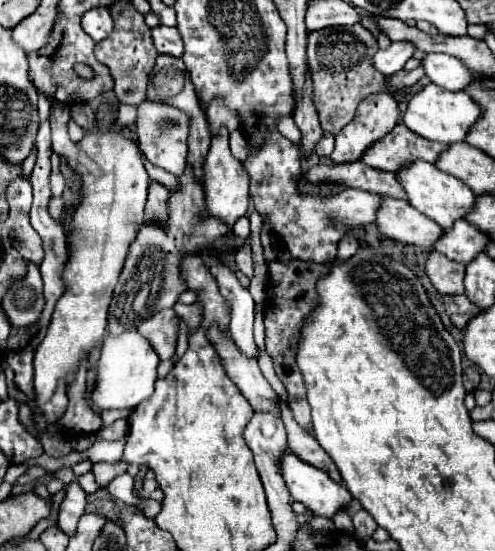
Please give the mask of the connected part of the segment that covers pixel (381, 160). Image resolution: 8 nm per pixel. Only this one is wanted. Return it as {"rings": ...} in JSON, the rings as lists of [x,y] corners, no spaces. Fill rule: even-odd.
{"rings":[[[397,123],[391,133],[375,141],[375,145],[369,145],[367,153],[363,153],[359,161],[381,171],[395,171],[415,159],[435,163],[443,149],[447,149],[447,145],[427,141],[411,133],[403,123]]]}

